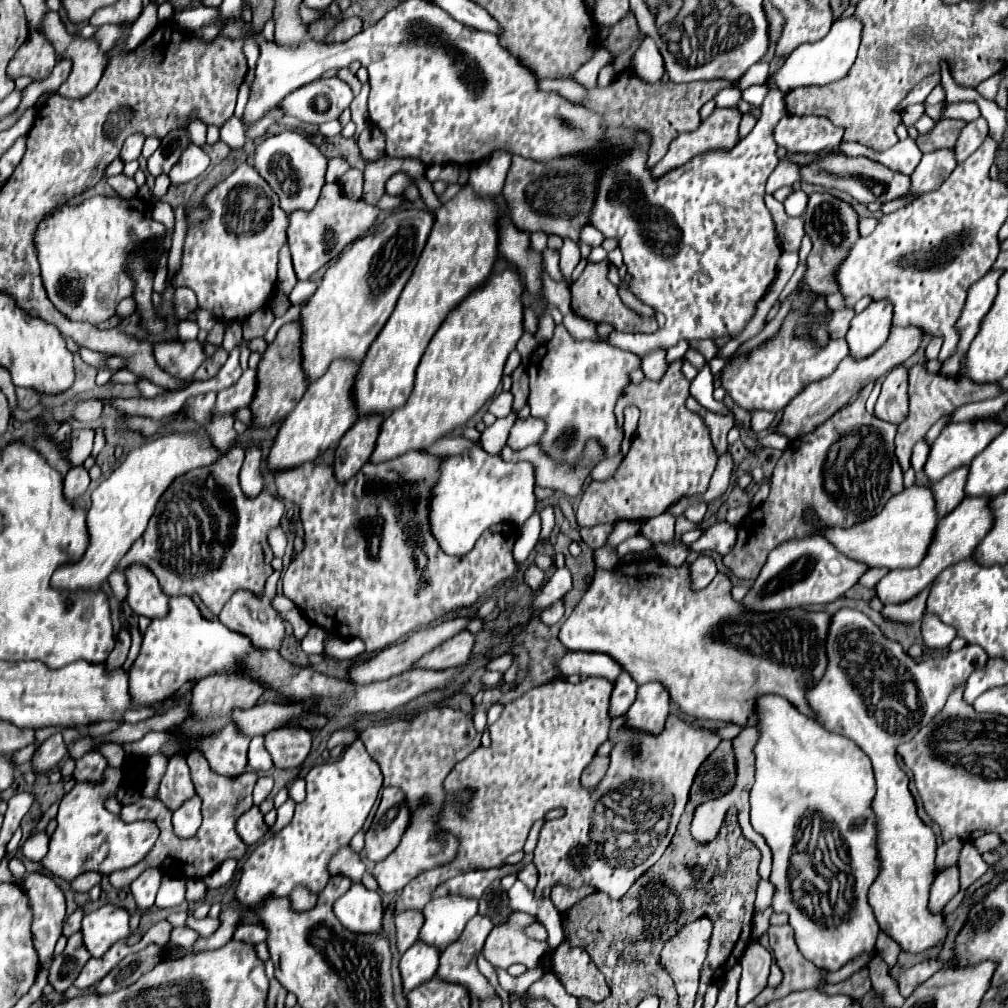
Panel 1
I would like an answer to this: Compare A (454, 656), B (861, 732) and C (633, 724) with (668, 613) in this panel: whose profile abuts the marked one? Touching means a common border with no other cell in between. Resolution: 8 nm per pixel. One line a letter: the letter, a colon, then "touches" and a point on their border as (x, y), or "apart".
A: apart
B: touches (824, 672)
C: touches (657, 682)

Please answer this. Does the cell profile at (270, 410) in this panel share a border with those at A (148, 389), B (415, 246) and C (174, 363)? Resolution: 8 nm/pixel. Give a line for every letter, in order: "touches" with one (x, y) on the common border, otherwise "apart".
A: apart
B: touches (301, 351)
C: apart

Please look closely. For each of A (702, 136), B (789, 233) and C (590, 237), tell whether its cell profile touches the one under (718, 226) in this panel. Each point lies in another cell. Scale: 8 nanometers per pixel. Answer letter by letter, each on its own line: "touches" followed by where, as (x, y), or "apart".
A: touches (691, 159)
B: touches (773, 223)
C: touches (597, 229)

